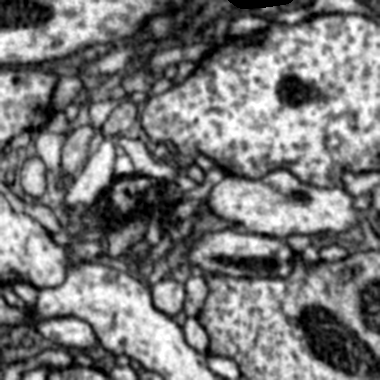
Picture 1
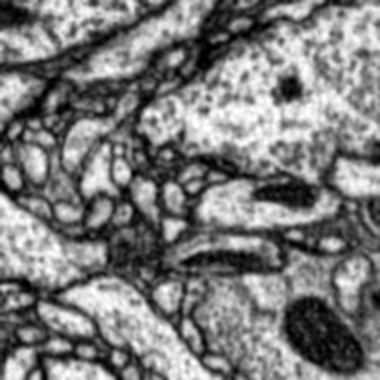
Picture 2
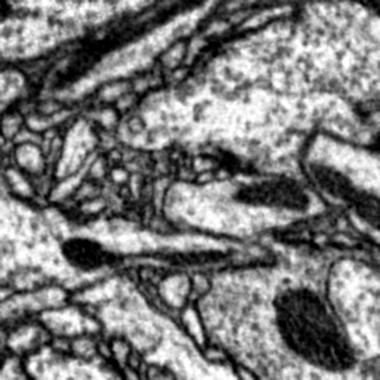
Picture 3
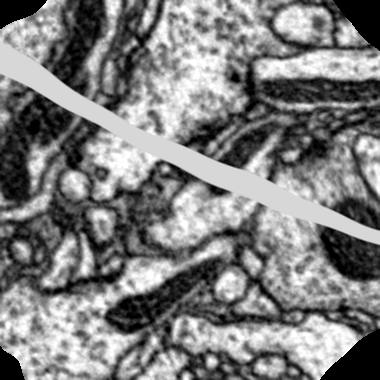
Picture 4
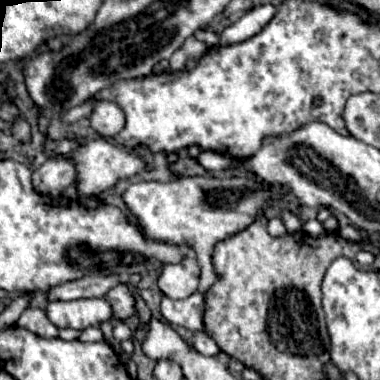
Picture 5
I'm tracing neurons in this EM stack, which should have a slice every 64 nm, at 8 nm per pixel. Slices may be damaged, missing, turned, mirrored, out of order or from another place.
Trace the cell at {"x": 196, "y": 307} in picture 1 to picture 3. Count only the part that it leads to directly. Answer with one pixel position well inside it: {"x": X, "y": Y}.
{"x": 200, "y": 282}

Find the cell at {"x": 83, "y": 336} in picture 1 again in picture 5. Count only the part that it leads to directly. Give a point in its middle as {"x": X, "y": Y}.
{"x": 83, "y": 314}

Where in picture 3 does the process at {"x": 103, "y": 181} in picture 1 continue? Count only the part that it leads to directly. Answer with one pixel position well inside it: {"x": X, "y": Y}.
{"x": 99, "y": 170}

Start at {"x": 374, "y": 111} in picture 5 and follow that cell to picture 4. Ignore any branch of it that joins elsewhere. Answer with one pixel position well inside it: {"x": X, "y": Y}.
{"x": 308, "y": 25}

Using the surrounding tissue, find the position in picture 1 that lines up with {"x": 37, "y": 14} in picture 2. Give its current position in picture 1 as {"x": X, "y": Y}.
{"x": 38, "y": 10}

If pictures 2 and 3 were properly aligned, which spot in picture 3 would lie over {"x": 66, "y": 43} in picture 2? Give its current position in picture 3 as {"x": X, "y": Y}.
{"x": 67, "y": 40}

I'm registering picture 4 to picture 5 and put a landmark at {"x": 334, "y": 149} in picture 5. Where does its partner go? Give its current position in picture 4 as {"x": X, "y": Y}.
{"x": 286, "y": 68}

